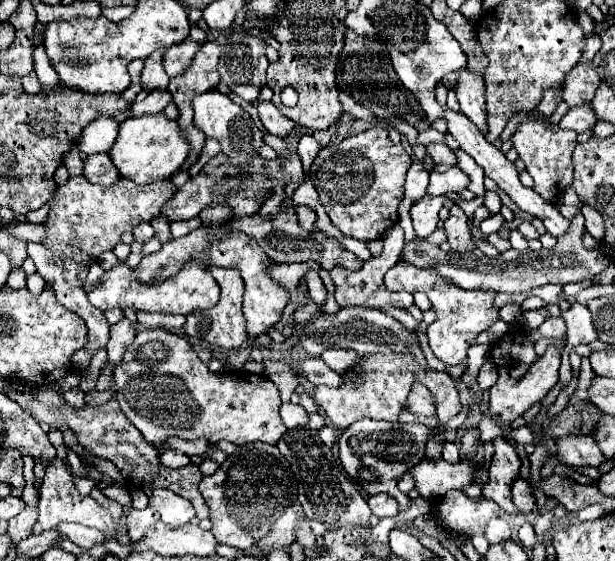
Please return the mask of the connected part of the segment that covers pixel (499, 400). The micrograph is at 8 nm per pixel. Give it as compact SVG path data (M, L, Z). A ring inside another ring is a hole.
M549 345L549 349L545 351L545 355L541 355L529 367L529 371L525 373L525 377L519 379L519 381L513 381L509 377L508 367L499 368L497 383L489 389L491 391L491 413L493 413L493 417L497 417L497 419L501 419L505 423L511 423L515 417L523 415L533 403L541 401L547 395L547 391L559 381L559 365L561 365L561 351L555 345Z

